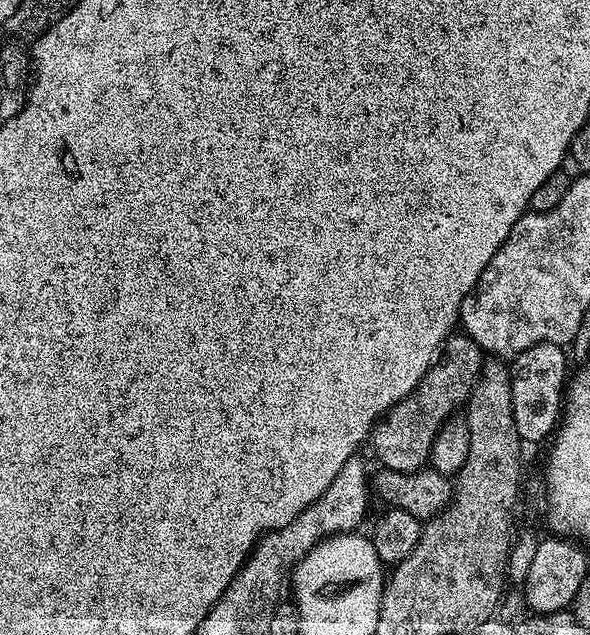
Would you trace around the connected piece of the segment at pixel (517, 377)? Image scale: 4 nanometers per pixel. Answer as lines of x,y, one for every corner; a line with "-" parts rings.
541,341
513,358
510,370
512,407
516,431
523,442
545,442
559,422
560,412
564,407
564,384
568,379
566,353
563,346
553,345
551,341

